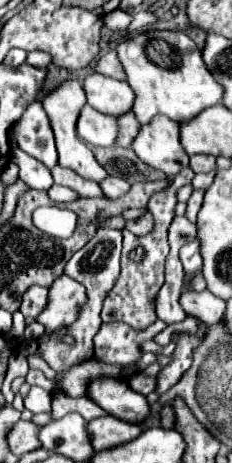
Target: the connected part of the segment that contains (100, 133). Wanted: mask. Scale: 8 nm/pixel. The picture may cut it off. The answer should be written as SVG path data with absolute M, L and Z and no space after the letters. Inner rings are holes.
M85 104L77 122L77 132L87 144L109 148L115 146L119 126L117 126L117 118L105 116L95 108L91 108L89 104Z

